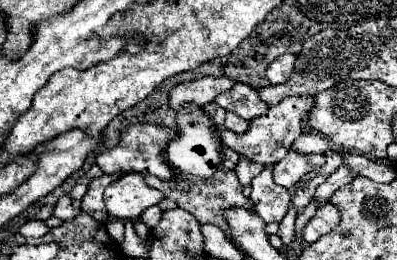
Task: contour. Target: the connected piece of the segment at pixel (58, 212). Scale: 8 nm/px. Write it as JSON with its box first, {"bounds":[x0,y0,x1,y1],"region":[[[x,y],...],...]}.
{"bounds":[54,195,80,221],"region":[[[64,195],[58,199],[56,207],[54,207],[54,217],[58,217],[60,221],[70,221],[80,213],[80,201],[74,201],[72,197]]]}

